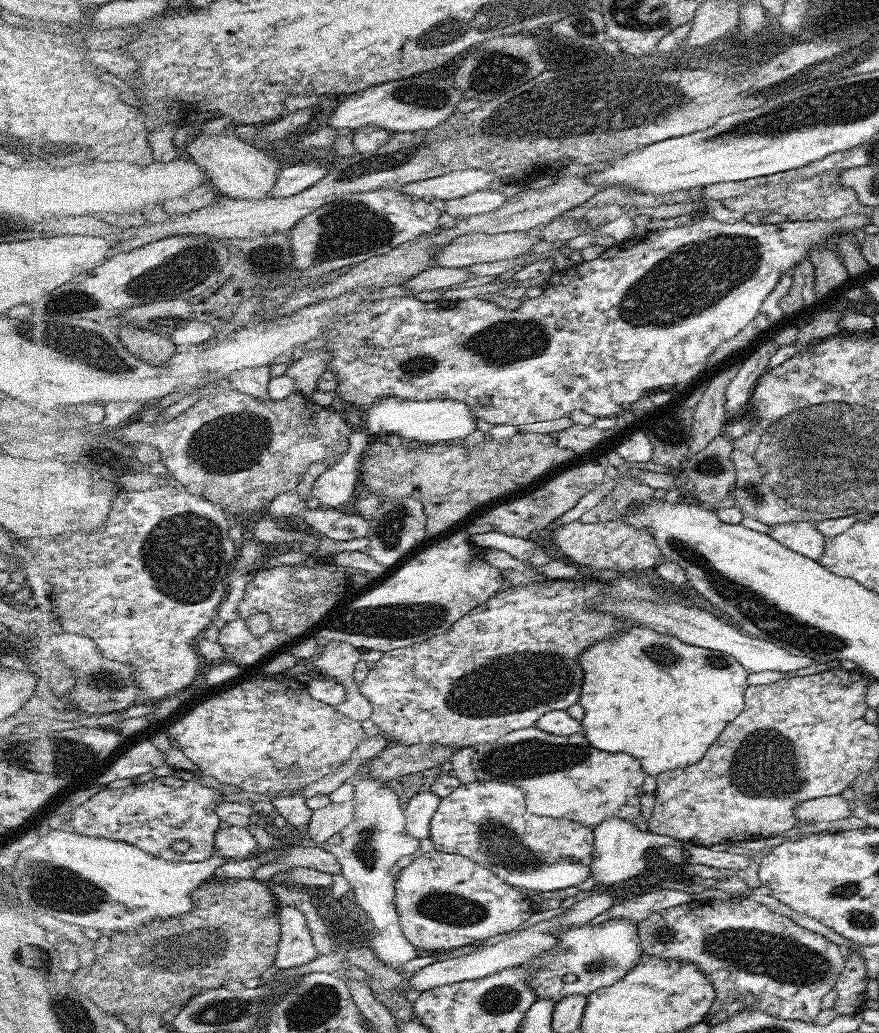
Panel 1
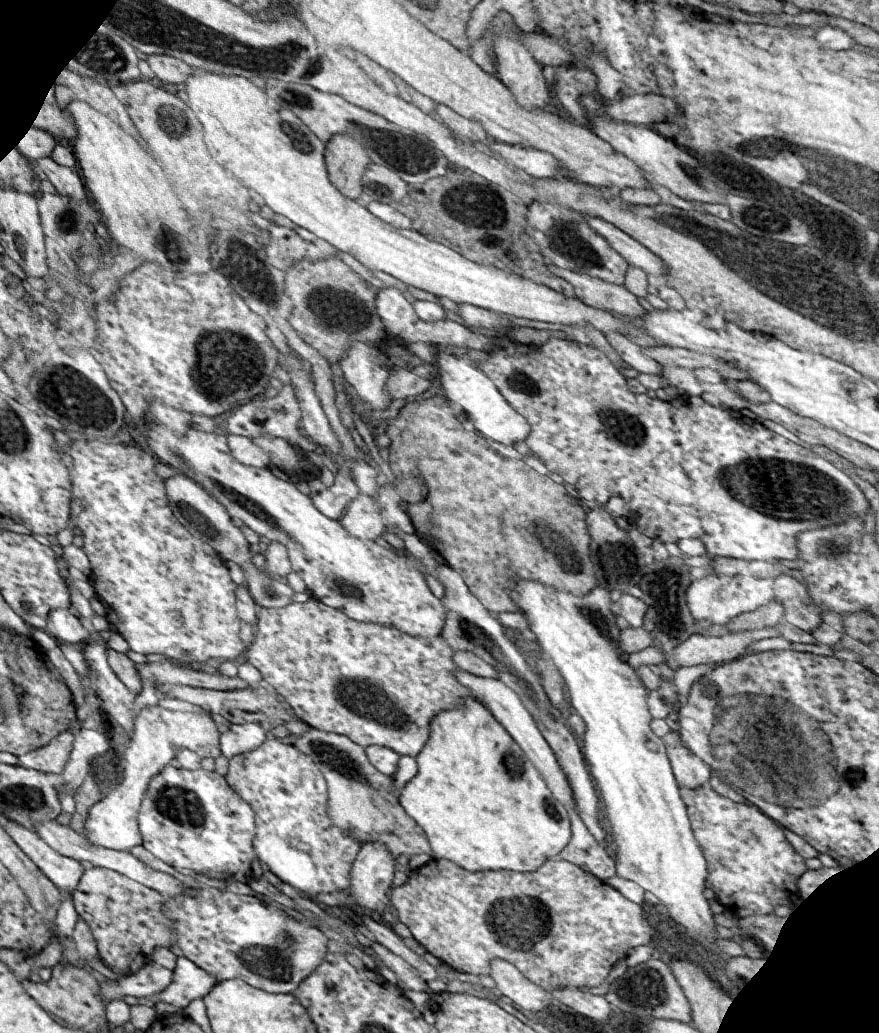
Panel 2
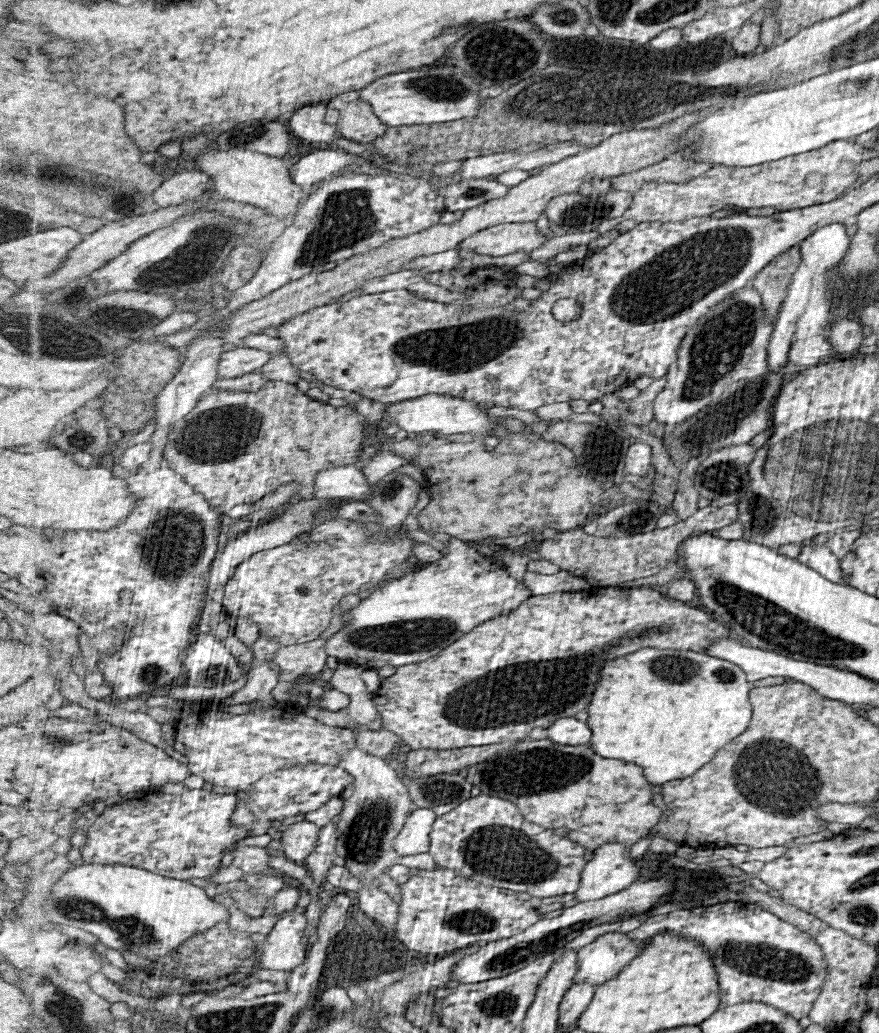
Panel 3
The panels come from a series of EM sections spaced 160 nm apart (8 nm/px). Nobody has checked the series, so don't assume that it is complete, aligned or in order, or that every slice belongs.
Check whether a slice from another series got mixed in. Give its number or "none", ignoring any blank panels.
none

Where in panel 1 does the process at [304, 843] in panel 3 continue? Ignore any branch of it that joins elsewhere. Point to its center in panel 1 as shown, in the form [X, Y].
[266, 735]

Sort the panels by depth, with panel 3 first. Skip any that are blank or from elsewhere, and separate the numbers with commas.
3, 1, 2

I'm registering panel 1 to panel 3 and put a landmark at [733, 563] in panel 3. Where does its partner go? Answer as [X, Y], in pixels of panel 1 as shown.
[726, 553]

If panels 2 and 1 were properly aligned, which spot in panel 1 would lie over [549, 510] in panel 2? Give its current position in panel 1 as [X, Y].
[527, 454]

